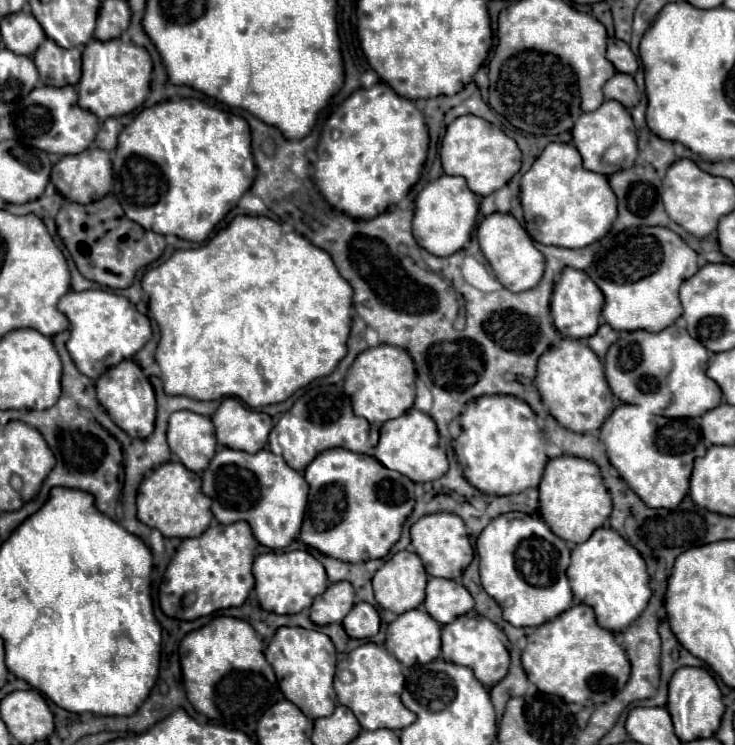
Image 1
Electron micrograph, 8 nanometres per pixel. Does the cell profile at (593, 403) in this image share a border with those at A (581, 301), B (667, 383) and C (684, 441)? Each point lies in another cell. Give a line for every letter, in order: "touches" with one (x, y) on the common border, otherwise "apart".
A: touches (572, 338)
B: touches (606, 379)
C: touches (607, 418)

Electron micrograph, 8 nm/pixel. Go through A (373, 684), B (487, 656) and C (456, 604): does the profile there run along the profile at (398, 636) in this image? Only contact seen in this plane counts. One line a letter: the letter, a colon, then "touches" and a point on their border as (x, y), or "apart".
A: touches (394, 656)
B: touches (441, 640)
C: touches (431, 616)

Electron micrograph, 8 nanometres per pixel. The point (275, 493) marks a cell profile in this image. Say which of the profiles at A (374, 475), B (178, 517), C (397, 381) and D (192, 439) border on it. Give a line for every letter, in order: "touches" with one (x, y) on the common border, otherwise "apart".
A: touches (307, 504)
B: touches (205, 494)
C: apart
D: touches (211, 459)

